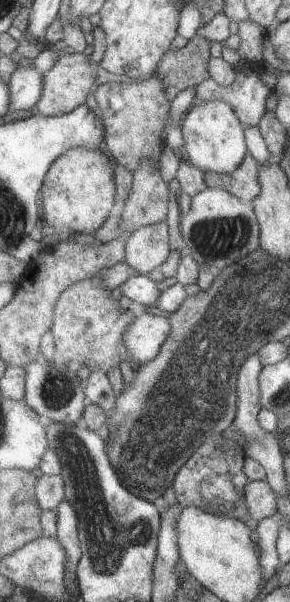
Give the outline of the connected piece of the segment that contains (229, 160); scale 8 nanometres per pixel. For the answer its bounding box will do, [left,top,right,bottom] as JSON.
[182,100,247,174]

